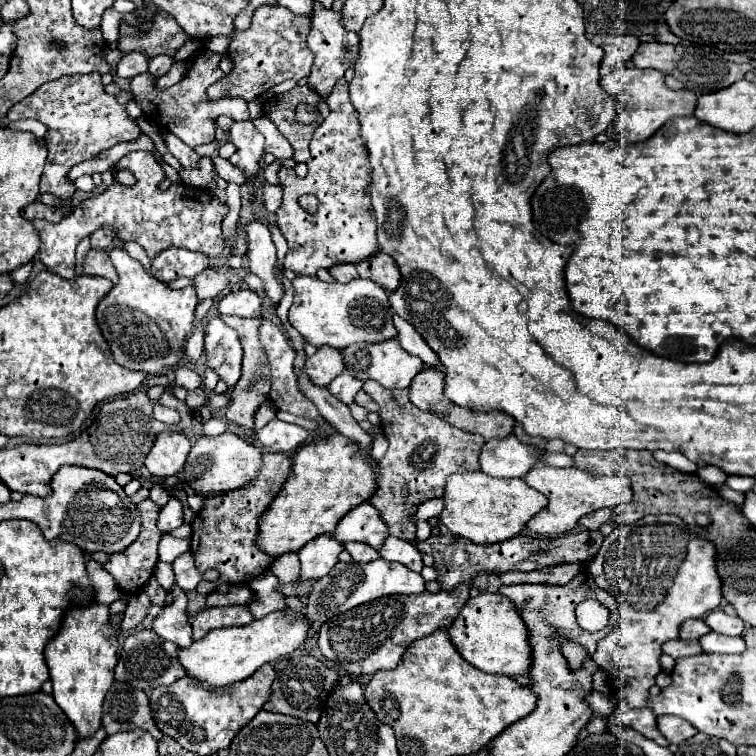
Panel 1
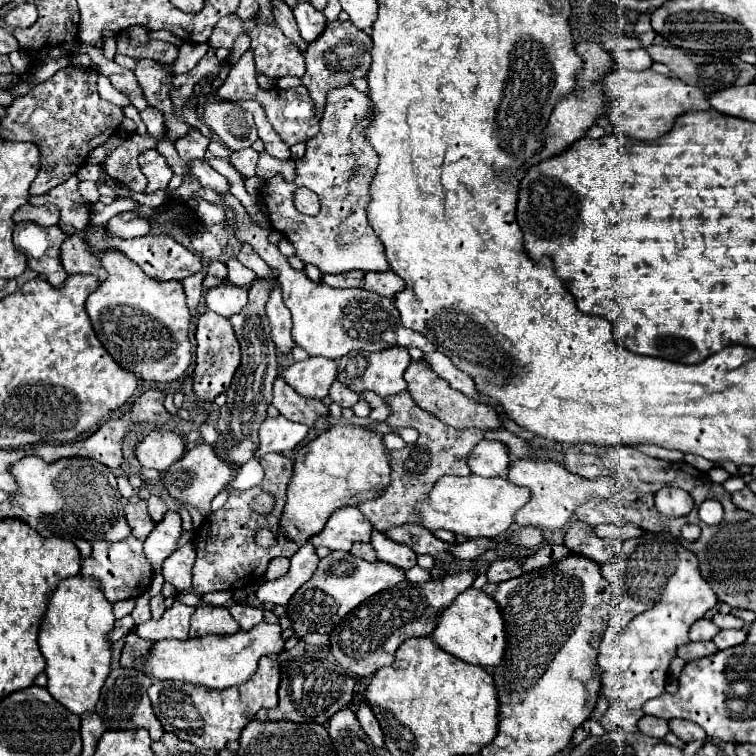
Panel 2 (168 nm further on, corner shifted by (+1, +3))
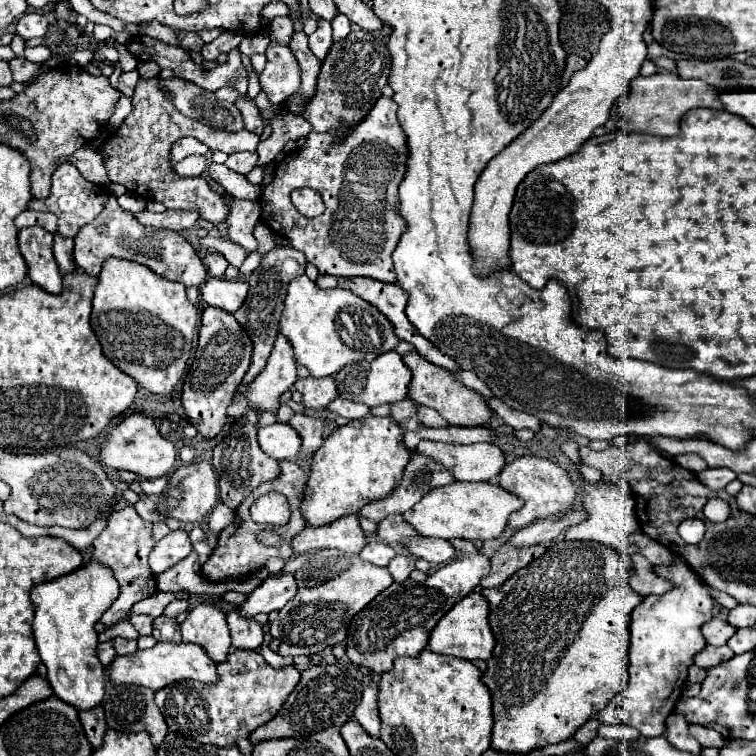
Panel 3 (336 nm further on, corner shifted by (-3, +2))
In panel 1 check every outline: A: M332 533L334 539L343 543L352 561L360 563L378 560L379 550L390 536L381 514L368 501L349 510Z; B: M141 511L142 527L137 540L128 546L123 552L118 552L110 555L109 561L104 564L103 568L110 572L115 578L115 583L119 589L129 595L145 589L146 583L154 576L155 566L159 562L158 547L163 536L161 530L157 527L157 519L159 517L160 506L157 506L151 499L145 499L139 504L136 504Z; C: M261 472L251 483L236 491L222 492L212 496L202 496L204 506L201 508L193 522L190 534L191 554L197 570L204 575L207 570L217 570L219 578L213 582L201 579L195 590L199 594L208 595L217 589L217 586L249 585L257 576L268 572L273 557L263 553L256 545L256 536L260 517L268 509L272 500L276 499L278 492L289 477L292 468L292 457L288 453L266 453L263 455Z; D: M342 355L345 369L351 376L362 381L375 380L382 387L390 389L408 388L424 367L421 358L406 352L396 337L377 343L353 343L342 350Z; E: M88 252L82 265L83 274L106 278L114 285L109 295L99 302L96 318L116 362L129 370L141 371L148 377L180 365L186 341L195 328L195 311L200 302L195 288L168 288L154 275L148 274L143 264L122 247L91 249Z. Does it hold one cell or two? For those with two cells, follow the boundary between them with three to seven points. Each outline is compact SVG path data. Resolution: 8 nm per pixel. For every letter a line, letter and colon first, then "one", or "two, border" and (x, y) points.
A: two, border (344, 545), (348, 541), (360, 541), (367, 543), (378, 551)
B: one
C: one
D: one
E: two, border (108, 250), (110, 262), (117, 275), (117, 283), (114, 285)

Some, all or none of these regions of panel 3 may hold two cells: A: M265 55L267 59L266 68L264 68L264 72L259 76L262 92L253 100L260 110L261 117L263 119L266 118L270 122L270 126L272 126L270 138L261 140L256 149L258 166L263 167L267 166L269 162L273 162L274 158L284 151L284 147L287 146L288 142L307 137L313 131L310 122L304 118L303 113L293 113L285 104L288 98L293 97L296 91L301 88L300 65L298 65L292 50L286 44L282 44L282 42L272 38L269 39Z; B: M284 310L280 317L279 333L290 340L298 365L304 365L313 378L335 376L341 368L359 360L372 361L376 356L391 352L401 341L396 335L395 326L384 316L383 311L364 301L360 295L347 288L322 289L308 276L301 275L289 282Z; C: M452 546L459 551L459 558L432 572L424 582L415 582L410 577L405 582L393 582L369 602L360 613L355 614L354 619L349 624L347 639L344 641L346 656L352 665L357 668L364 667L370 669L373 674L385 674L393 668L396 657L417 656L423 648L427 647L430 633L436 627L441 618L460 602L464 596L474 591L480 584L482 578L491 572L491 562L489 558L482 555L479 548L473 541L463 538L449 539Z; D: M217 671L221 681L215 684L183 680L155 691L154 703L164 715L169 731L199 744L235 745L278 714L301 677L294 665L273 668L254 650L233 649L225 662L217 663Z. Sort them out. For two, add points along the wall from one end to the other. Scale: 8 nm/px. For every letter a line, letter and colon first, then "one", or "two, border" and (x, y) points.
A: two, border (262, 91), (273, 102), (284, 104)
B: one
C: one
D: one

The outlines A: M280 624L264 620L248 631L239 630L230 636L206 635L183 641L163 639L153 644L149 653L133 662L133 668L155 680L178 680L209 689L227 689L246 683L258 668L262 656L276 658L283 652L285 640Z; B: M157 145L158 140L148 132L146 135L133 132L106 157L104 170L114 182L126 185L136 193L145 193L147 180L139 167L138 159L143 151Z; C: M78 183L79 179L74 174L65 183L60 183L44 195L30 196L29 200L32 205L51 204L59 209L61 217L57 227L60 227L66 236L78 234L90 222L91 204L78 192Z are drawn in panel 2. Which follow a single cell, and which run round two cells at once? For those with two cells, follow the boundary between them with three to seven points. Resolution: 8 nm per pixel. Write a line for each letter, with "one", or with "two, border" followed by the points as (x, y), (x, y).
A: one
B: one
C: one

